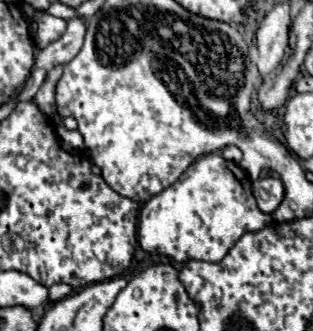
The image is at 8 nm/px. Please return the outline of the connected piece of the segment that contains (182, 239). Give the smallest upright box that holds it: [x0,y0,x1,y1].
[138,153,272,263]

